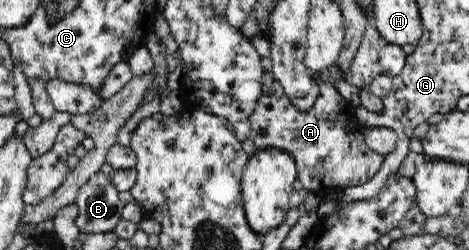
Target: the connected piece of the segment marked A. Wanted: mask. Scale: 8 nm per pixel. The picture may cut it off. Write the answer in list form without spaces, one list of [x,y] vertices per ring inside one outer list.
[[[334,63],[320,76],[319,98],[309,111],[300,112],[280,85],[268,73],[264,74],[260,99],[251,116],[249,138],[258,149],[276,149],[288,153],[297,170],[297,179],[308,190],[320,193],[326,186],[350,187],[368,182],[384,160],[384,155],[368,148],[362,132],[366,129],[354,117],[354,107],[333,86],[335,79],[343,79]]]

